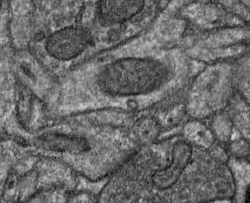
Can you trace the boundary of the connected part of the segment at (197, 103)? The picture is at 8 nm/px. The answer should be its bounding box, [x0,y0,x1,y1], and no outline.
[183,60,234,121]

